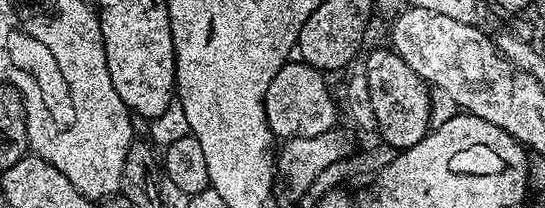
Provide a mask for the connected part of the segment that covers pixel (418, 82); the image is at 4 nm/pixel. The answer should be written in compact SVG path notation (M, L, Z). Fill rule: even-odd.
M391 48L376 49L368 57L366 66L368 86L370 87L370 103L374 107L380 136L385 146L389 145L392 151L403 151L414 147L430 132L432 121L432 97L430 86Z

